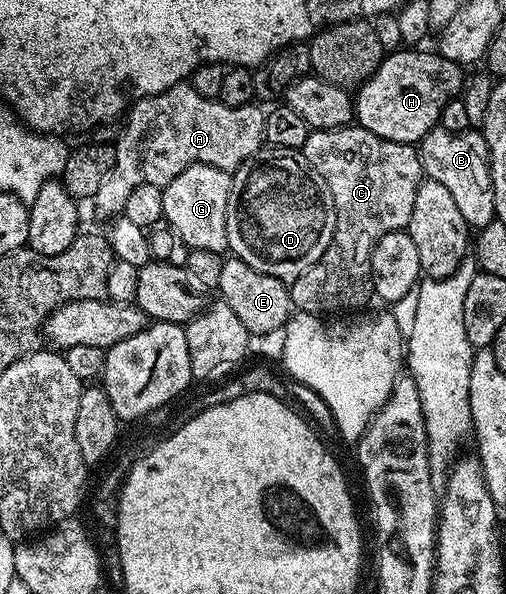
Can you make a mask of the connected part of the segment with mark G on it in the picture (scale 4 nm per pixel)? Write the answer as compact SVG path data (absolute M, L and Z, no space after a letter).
M197 172L179 181L176 185L170 185L163 190L164 194L164 216L169 221L178 223L181 228L180 238L191 249L206 249L218 254L223 254L228 246L228 228L230 221L222 219L222 215L230 211L226 203L234 203L232 199L232 181L223 173Z

